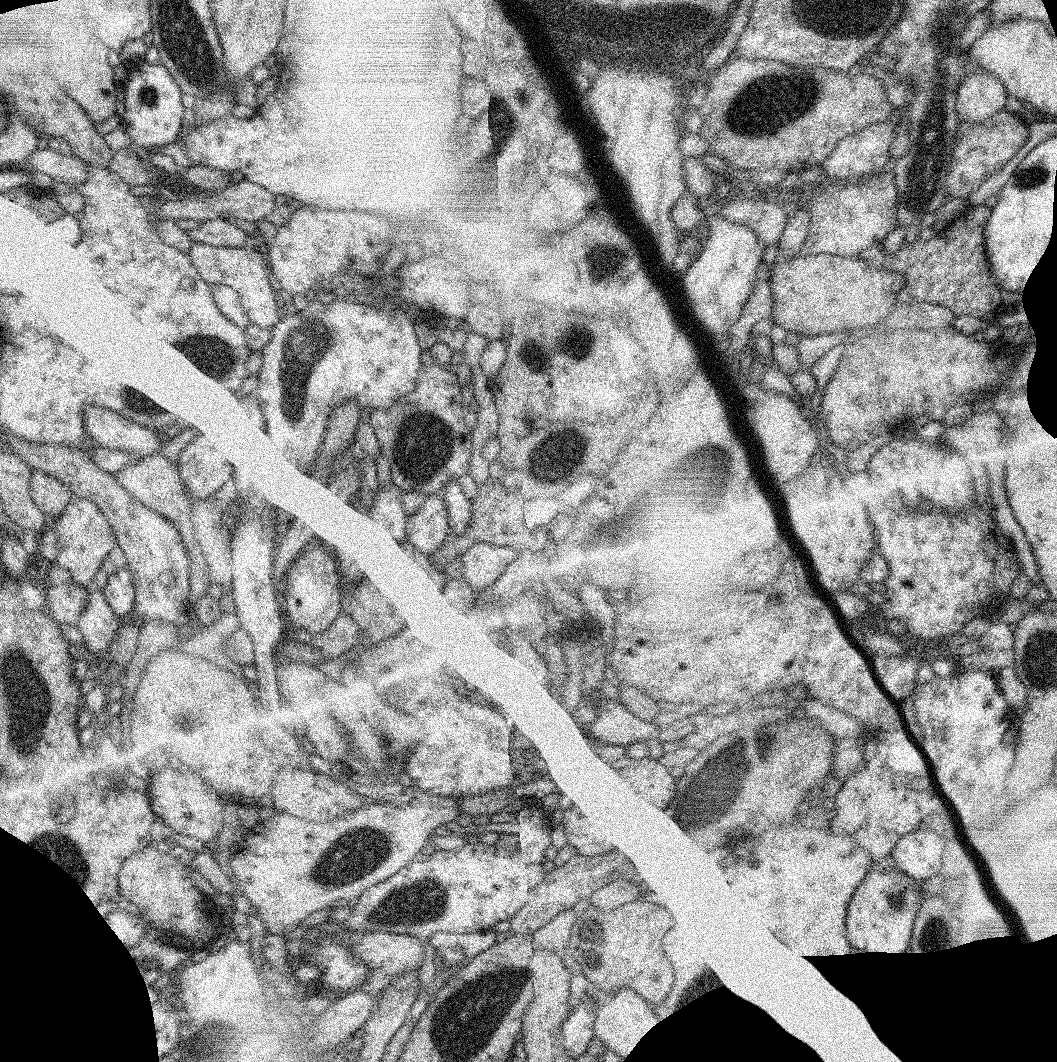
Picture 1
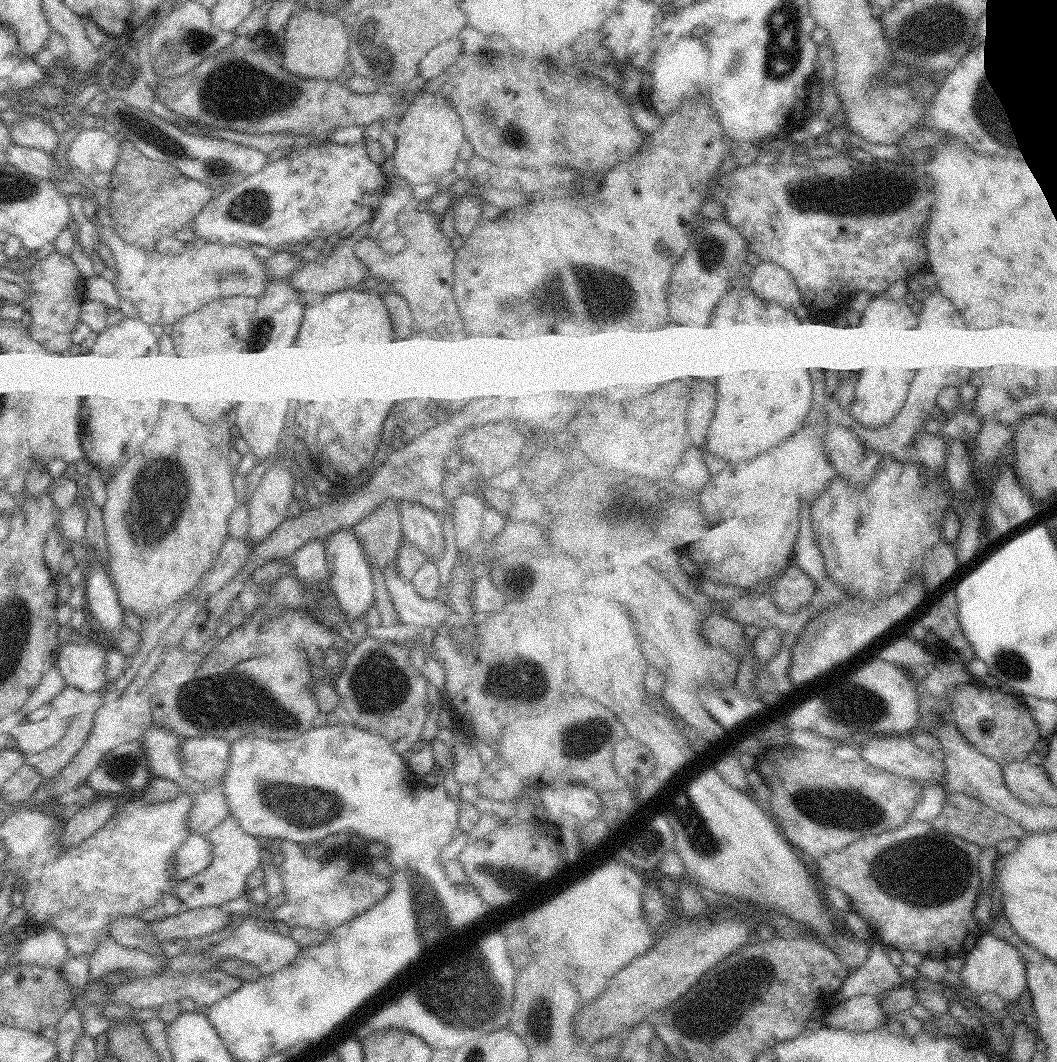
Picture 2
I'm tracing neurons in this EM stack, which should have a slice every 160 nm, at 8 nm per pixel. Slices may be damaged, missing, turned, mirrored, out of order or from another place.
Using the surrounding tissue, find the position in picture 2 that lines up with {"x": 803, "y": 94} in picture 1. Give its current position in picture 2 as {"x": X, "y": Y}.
{"x": 852, "y": 799}

